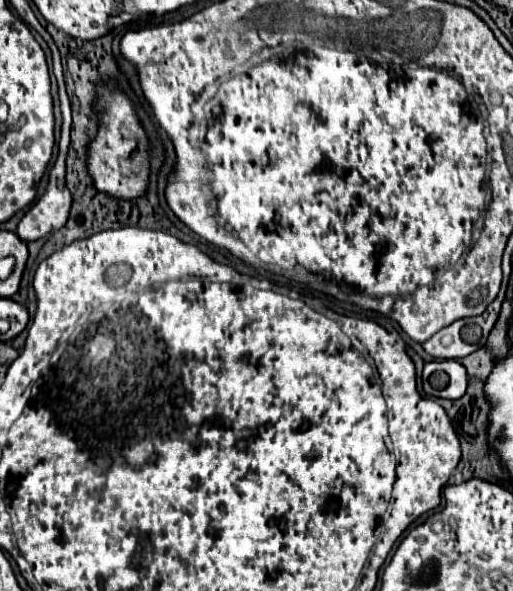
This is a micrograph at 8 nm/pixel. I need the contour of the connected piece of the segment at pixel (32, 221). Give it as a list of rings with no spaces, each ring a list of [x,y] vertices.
[[[62,103],[62,117],[64,117],[64,121],[62,121],[62,133],[60,133],[60,143],[58,143],[58,159],[56,159],[56,163],[54,163],[54,167],[52,167],[52,171],[50,171],[48,189],[46,189],[44,195],[38,197],[38,201],[36,201],[36,203],[30,207],[30,211],[22,217],[18,229],[16,229],[16,233],[18,233],[20,239],[24,239],[24,241],[36,241],[36,239],[40,239],[40,237],[44,237],[44,235],[48,235],[48,233],[52,233],[52,231],[58,231],[58,229],[62,229],[64,223],[68,221],[68,211],[70,211],[70,207],[72,207],[72,195],[70,195],[70,191],[68,191],[68,187],[66,187],[64,175],[66,175],[66,153],[68,153],[68,145],[70,145],[70,125],[72,125],[72,117],[70,117],[70,109],[64,107],[64,103]]]

